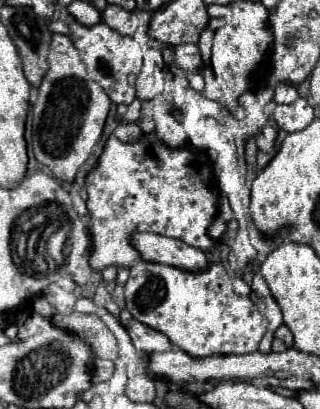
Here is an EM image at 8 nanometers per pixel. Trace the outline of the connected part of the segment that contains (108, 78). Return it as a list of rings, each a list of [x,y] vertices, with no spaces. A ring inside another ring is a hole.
[[[71,17],[65,19],[65,21],[71,27],[71,41],[77,47],[77,51],[81,53],[83,63],[87,65],[89,79],[99,83],[113,103],[129,105],[135,97],[133,81],[135,81],[135,77],[137,77],[137,73],[141,71],[141,65],[143,65],[141,45],[133,37],[121,35],[115,29],[109,29],[109,25],[105,25],[103,21],[93,25],[93,27],[83,27],[77,21],[73,21]]]

